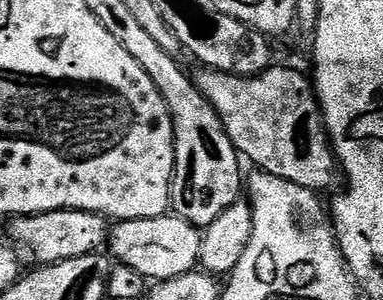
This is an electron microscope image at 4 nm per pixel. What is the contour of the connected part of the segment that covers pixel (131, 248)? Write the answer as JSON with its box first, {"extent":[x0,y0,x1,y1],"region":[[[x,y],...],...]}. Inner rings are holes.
{"extent":[107,216,202,283],"region":[[[166,216],[127,220],[117,222],[110,229],[107,250],[114,259],[117,257],[116,261],[120,265],[135,268],[135,272],[142,274],[146,280],[152,280],[154,283],[166,282],[175,276],[183,276],[198,269],[202,237],[202,231],[192,226],[186,218]]]}

